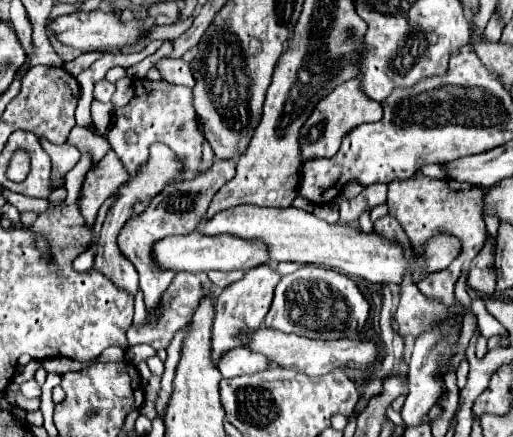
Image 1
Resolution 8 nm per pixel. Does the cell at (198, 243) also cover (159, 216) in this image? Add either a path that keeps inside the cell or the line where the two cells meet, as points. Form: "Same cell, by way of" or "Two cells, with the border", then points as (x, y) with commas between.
Two cells, with the border (176, 273), (161, 270), (159, 265), (155, 264), (155, 261), (152, 259), (152, 245), (167, 236), (187, 235), (196, 231)

